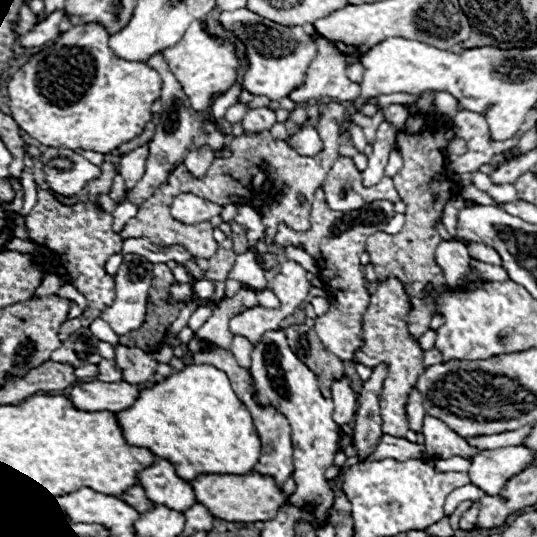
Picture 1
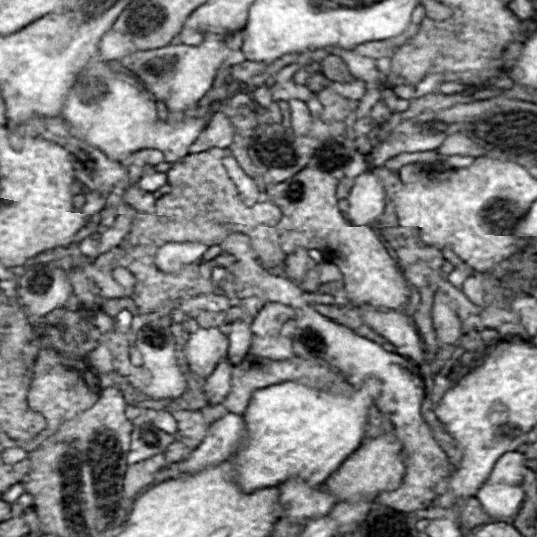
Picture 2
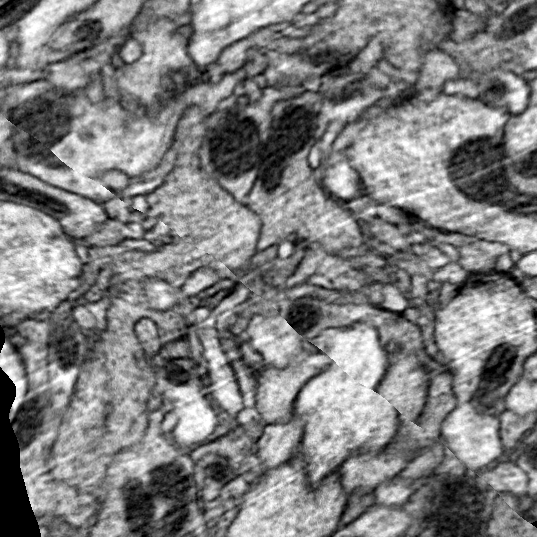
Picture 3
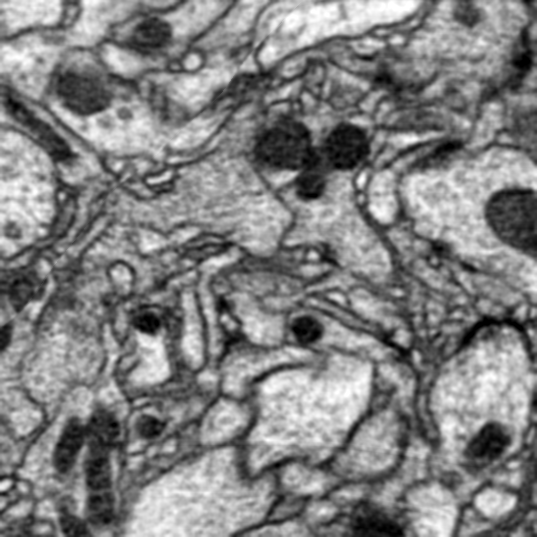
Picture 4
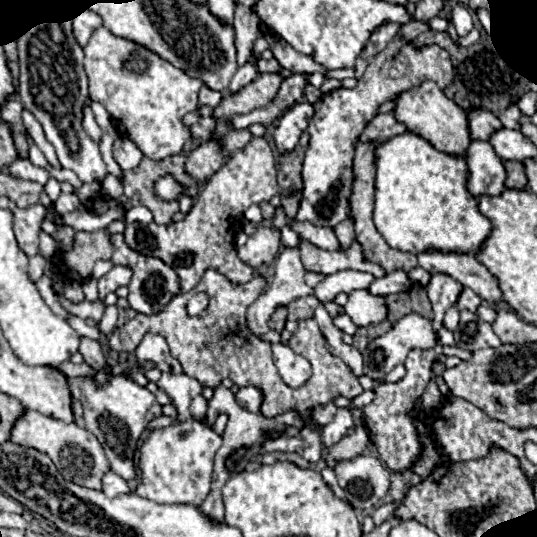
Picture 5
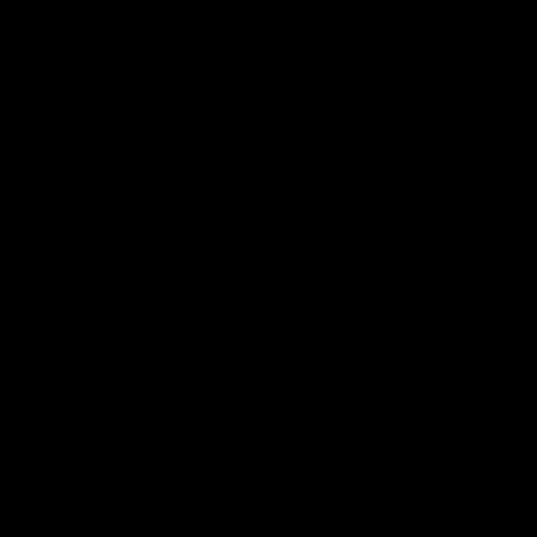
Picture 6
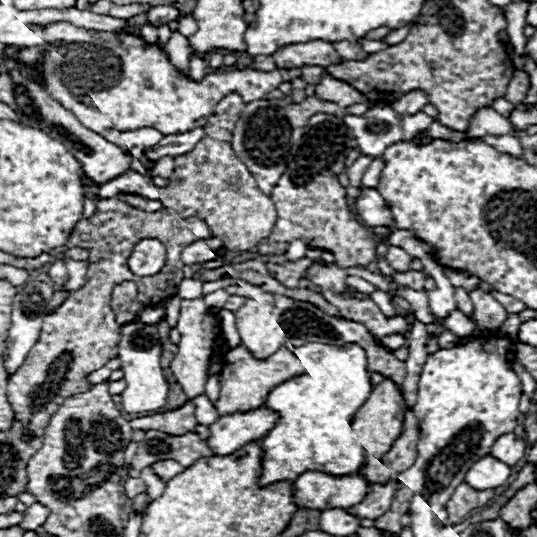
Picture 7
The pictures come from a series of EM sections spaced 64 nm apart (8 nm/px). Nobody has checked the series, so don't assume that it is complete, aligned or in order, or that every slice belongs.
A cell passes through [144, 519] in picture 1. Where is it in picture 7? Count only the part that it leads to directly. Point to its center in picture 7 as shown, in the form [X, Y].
[338, 523]

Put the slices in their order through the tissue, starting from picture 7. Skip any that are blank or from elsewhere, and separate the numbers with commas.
7, 3, 4, 2, 5, 1

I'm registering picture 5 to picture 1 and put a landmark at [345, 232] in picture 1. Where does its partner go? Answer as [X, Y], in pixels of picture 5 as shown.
[183, 247]

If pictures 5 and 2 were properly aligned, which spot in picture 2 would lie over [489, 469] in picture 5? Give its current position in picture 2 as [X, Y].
[15, 408]

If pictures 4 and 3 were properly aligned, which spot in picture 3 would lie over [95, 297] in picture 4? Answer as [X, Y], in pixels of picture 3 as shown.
[126, 355]

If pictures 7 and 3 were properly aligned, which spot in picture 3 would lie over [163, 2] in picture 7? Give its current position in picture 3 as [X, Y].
[99, 35]

